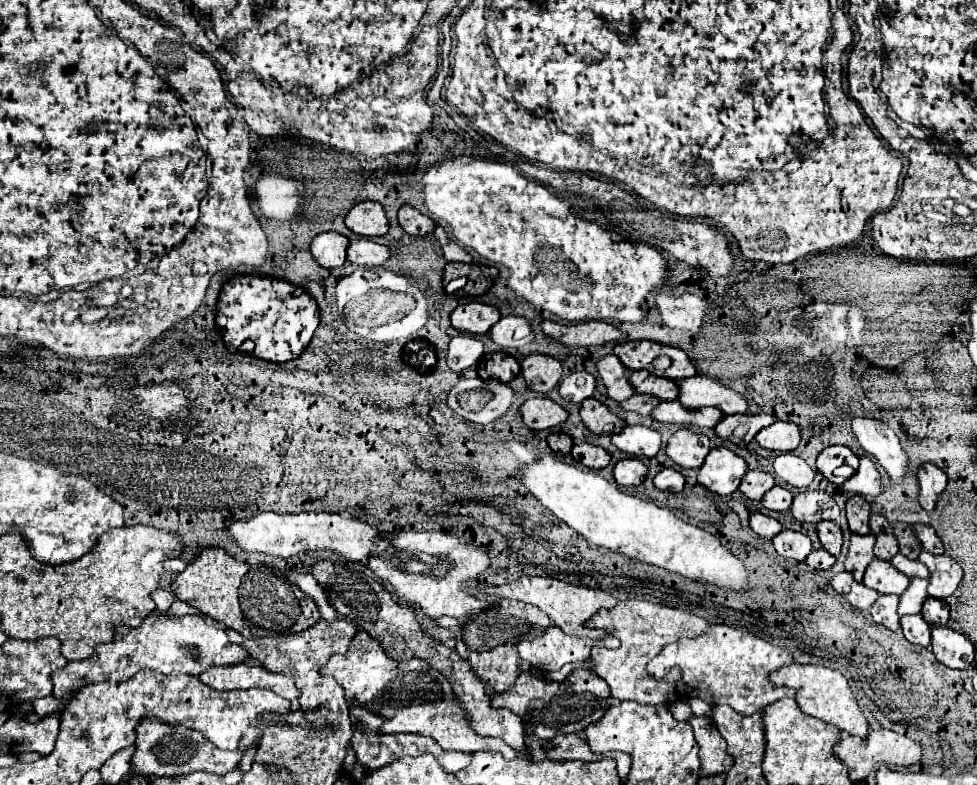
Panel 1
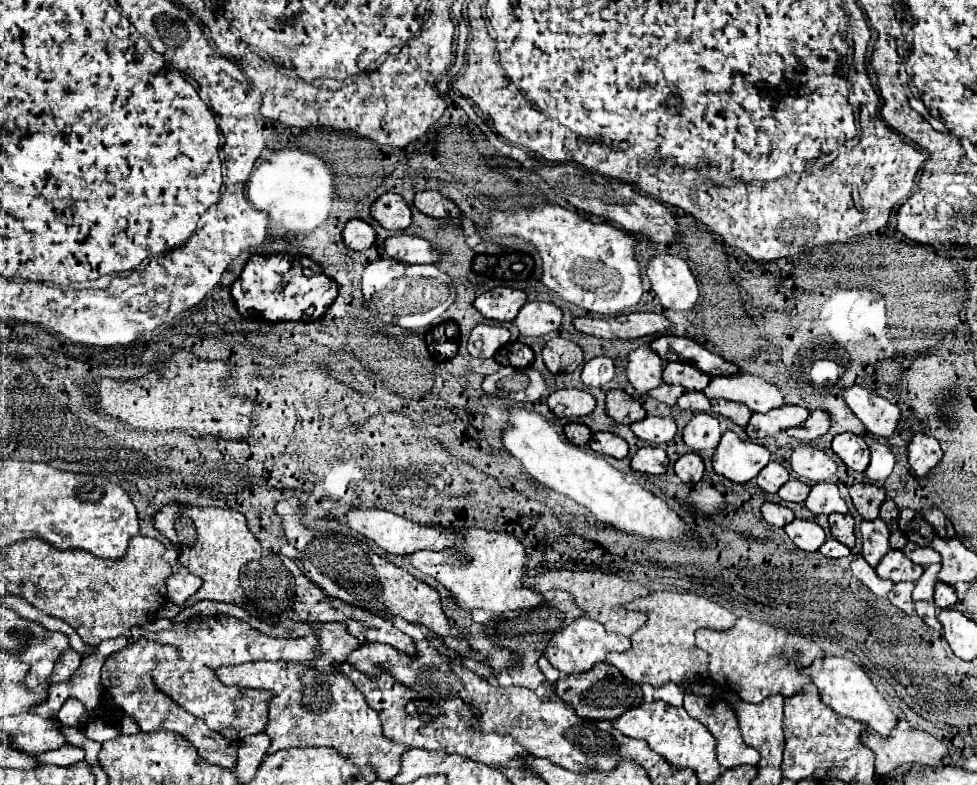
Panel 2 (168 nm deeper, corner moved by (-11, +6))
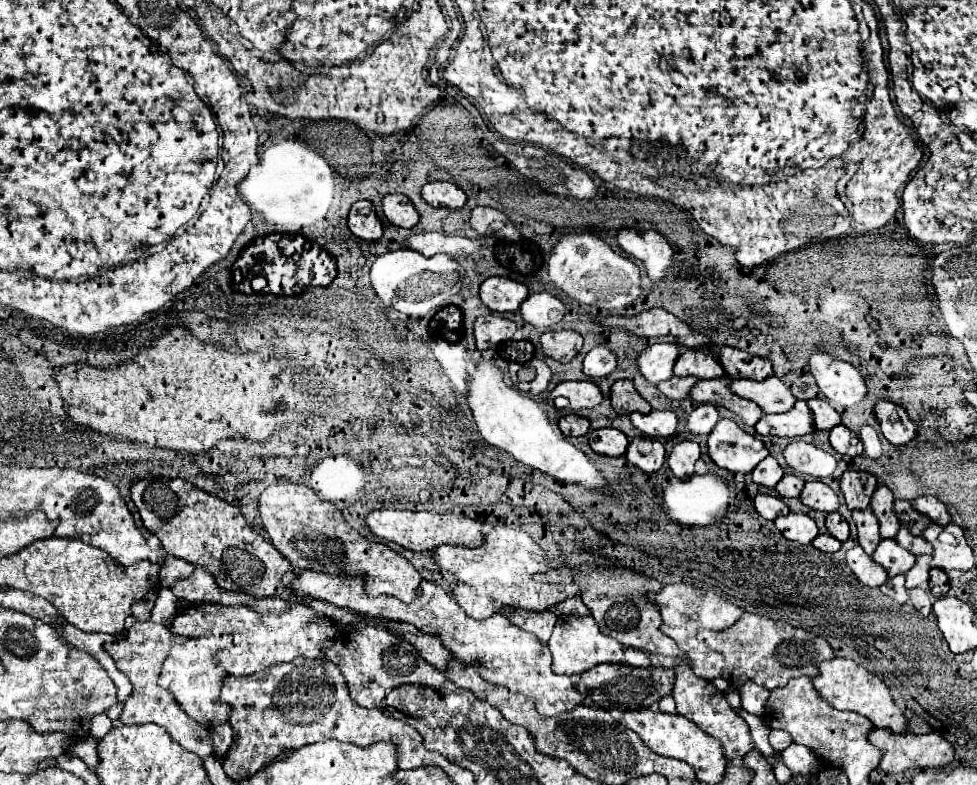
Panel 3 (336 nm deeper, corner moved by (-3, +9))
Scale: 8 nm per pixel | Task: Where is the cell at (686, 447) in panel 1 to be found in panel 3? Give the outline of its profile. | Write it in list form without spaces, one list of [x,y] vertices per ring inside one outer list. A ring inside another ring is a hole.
[[[699,404],[699,406],[689,414],[687,428],[689,428],[693,434],[709,434],[717,422],[719,422],[717,406],[713,406],[713,404]]]

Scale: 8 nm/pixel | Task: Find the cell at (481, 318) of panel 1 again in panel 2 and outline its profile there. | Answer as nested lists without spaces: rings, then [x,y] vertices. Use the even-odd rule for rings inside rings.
[[[501,287],[487,291],[475,299],[475,309],[485,317],[493,321],[513,321],[519,313],[519,309],[525,305],[527,297],[523,291]]]

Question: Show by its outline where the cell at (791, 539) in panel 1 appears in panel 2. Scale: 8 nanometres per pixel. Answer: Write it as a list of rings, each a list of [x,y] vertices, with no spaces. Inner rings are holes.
[[[795,519],[785,525],[785,533],[803,551],[817,551],[825,543],[825,531],[813,521]]]

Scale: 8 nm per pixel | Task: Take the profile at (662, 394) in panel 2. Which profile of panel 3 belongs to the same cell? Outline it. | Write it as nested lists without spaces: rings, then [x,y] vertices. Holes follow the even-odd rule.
[[[673,376],[665,382],[659,382],[657,388],[671,400],[683,400],[683,398],[689,398],[689,392],[693,388],[697,380],[693,380],[693,376],[687,376],[687,378],[679,378],[679,376]]]

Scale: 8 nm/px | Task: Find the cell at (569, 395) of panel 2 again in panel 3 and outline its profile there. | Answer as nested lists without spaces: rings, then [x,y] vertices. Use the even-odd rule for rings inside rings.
[[[583,380],[583,382],[561,382],[549,392],[549,400],[565,396],[569,398],[569,408],[571,410],[581,410],[581,408],[595,408],[603,402],[603,392],[599,384],[593,380]]]

